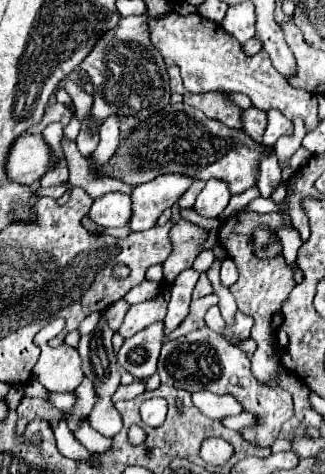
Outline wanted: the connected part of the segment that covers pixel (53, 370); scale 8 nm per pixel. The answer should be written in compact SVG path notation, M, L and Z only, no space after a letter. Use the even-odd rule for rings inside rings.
M59 345L59 347L41 347L39 361L33 369L33 377L49 391L57 393L71 393L79 387L83 381L83 371L81 371L81 357L77 349L69 345Z

